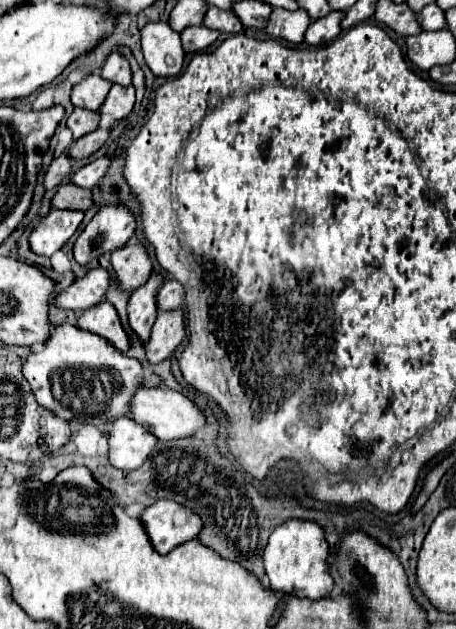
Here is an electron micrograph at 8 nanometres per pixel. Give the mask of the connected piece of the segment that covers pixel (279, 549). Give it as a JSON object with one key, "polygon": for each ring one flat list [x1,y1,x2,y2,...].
{"polygon":[[288,519,280,523,264,547,264,567,272,589,296,597,320,599,334,587,334,579,328,571,328,543,324,531,314,521]]}

